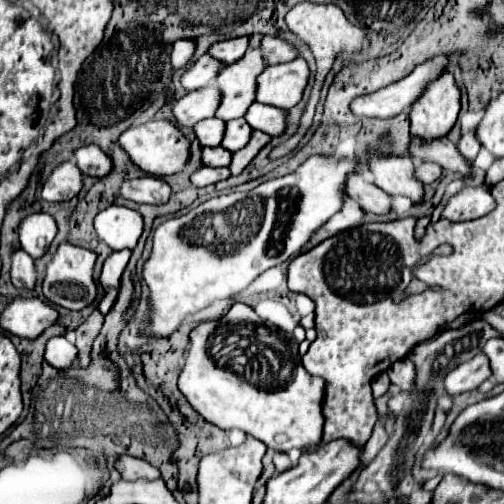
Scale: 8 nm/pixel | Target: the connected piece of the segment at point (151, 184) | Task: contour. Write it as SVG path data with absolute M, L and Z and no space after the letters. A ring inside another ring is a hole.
M142 176L122 182L120 196L140 204L164 204L170 198L170 186L156 176Z

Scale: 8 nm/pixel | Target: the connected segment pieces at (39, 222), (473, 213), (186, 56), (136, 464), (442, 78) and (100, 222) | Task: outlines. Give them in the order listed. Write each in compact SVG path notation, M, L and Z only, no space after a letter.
M44 212L30 214L20 220L18 236L22 250L26 250L32 258L40 258L56 236L56 222Z
M464 186L456 196L450 198L448 206L442 212L442 218L448 220L474 220L486 216L496 206L494 198L490 196L488 186Z
M178 40L174 42L172 46L172 52L170 52L170 66L176 70L176 68L182 68L188 64L188 60L192 58L194 54L194 40Z
M128 454L116 456L114 468L126 480L134 480L134 478L148 478L148 480L152 480L152 478L158 478L160 476L158 468L154 468L152 464L148 464L142 458L134 458L134 456L128 456Z
M450 68L426 84L426 90L410 108L410 134L414 138L440 138L450 132L460 112L460 88Z
M112 204L96 214L94 230L112 250L132 250L144 230L144 222L136 210Z

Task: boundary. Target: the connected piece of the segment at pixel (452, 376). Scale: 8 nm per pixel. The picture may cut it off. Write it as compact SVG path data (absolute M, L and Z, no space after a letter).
M478 354L470 362L464 362L462 366L454 368L444 378L444 388L446 388L448 396L458 396L462 392L476 390L488 378L490 378L488 358L484 354Z

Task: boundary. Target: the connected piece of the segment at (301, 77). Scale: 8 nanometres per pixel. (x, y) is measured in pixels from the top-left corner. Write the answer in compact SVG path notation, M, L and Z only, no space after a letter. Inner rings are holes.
M296 58L286 64L268 66L258 76L256 102L288 110L300 102L306 82L308 82L308 66L302 58Z

